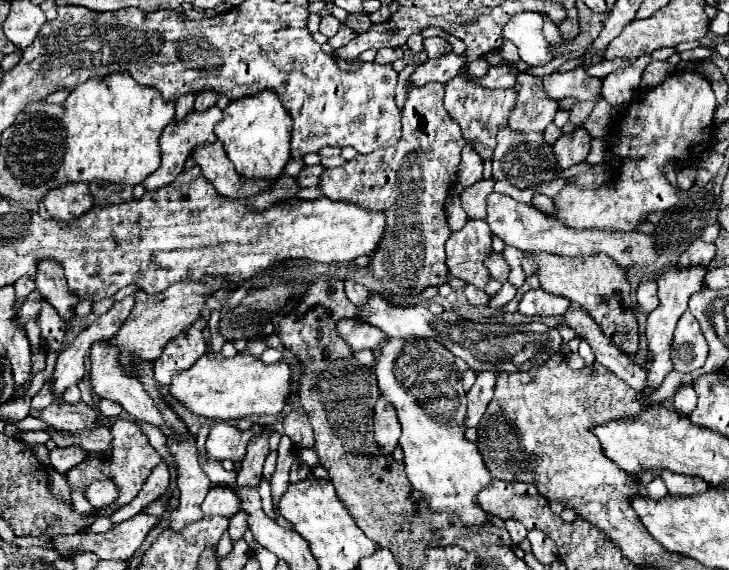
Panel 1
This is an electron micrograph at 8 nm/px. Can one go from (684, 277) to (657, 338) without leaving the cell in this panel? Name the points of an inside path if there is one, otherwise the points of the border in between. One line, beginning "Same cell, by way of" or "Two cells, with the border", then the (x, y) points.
Same cell, by way of (670, 299), (660, 312)

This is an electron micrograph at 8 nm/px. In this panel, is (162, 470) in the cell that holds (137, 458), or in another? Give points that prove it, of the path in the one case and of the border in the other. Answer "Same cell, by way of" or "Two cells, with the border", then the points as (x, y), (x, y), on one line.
Two cells, with the border (109, 517), (112, 512), (129, 504), (140, 493), (144, 482), (152, 473), (152, 470), (163, 462)

